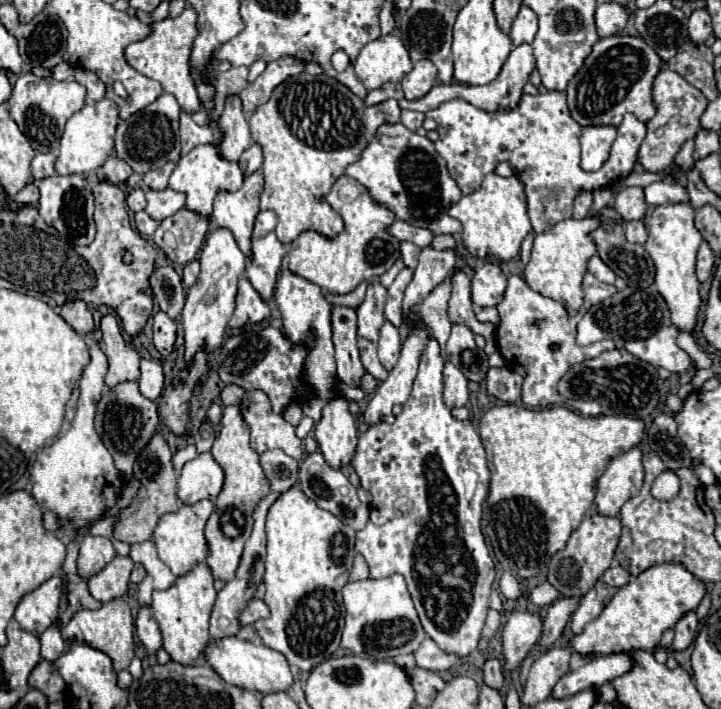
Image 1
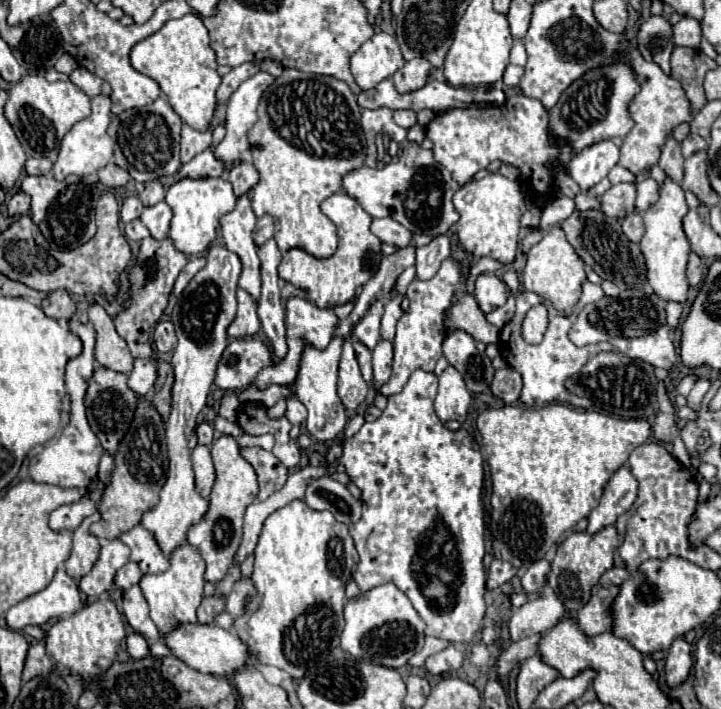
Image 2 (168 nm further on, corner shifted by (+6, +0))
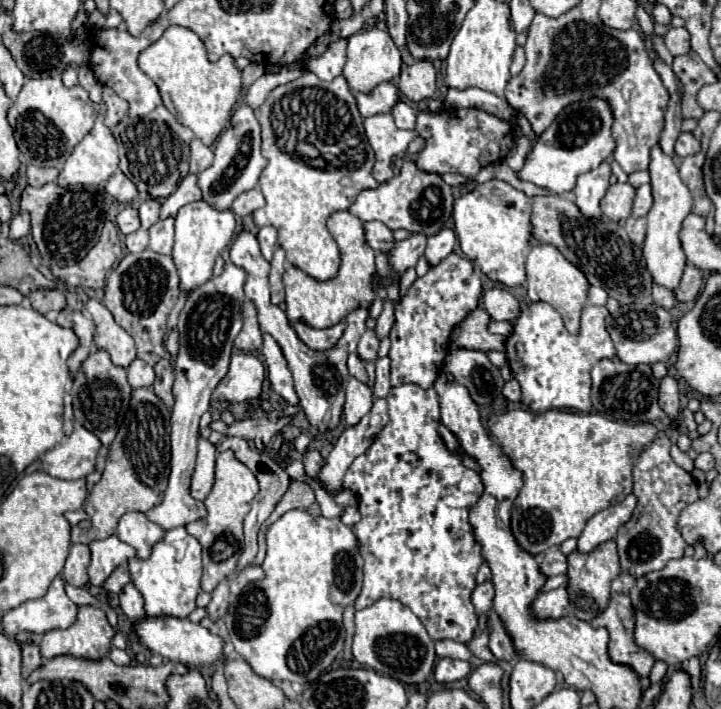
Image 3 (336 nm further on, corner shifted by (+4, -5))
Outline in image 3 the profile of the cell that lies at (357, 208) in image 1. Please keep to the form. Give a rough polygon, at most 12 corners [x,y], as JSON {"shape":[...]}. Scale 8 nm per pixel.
{"shape":[[333,212],[329,232],[341,250],[331,280],[287,264],[289,322],[329,328],[371,306],[375,252],[363,222]]}

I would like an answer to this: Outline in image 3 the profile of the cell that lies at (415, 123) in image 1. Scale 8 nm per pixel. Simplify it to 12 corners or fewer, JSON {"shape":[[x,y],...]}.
{"shape":[[407,102],[393,106],[395,124],[401,130],[415,130],[417,110]]}

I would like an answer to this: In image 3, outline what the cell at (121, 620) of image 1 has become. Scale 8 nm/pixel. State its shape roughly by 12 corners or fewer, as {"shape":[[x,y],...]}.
{"shape":[[81,606],[67,630],[41,640],[41,656],[101,660],[115,628],[97,606]]}

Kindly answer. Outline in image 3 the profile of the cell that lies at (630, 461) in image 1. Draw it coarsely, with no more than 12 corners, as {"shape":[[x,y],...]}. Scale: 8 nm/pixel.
{"shape":[[633,494],[597,512],[579,536],[577,550],[595,546],[617,536],[637,506]]}

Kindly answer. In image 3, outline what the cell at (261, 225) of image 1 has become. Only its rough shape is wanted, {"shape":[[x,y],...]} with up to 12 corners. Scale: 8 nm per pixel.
{"shape":[[273,226],[259,228],[257,240],[265,260],[271,260],[277,246]]}

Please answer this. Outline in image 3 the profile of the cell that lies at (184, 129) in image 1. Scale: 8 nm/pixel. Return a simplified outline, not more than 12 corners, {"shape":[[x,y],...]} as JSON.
{"shape":[[191,140],[191,172],[213,164],[213,148]]}

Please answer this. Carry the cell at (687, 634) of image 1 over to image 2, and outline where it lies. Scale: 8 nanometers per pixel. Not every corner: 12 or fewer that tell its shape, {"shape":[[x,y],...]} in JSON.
{"shape":[[677,639],[665,657],[665,685],[687,681],[691,645]]}

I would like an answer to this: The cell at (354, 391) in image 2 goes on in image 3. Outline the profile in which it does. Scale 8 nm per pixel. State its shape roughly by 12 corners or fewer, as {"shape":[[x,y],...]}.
{"shape":[[349,378],[345,420],[355,426],[373,406],[367,384]]}

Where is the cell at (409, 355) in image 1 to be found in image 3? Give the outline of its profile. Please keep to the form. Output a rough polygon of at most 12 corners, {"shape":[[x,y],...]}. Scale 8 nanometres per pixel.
{"shape":[[459,254],[395,304],[391,386],[431,388],[453,326],[479,306]]}

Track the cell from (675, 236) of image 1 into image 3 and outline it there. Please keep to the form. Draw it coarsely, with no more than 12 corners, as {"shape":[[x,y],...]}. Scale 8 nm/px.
{"shape":[[651,150],[653,208],[643,244],[653,282],[673,292],[687,266],[679,240],[693,208],[677,164]]}

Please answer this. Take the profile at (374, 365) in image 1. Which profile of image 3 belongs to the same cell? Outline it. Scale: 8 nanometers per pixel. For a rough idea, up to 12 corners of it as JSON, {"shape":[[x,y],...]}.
{"shape":[[359,354],[349,356],[349,374],[367,382],[365,362]]}

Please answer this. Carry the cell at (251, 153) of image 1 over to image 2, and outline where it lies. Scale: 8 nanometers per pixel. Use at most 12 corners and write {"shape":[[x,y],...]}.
{"shape":[[249,161],[233,167],[229,181],[237,197],[249,193],[259,173]]}

